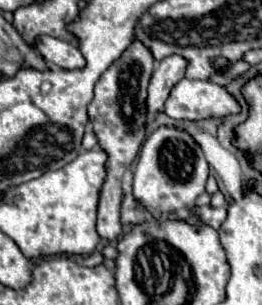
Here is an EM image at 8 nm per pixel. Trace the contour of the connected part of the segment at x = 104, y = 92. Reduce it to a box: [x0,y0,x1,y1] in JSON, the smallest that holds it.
[89,41,155,241]

